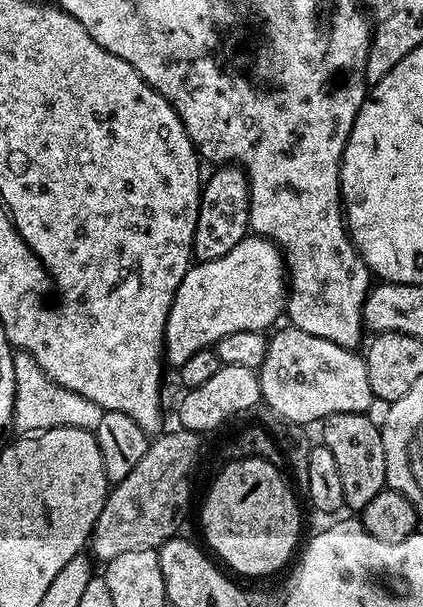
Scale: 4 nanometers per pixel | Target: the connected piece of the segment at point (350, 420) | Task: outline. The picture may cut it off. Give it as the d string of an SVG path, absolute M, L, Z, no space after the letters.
M338 413L323 420L324 439L322 445L330 449L334 461L338 461L338 473L342 477L342 497L349 512L359 513L380 491L385 490L386 449L382 441L382 430L374 426L365 413Z

